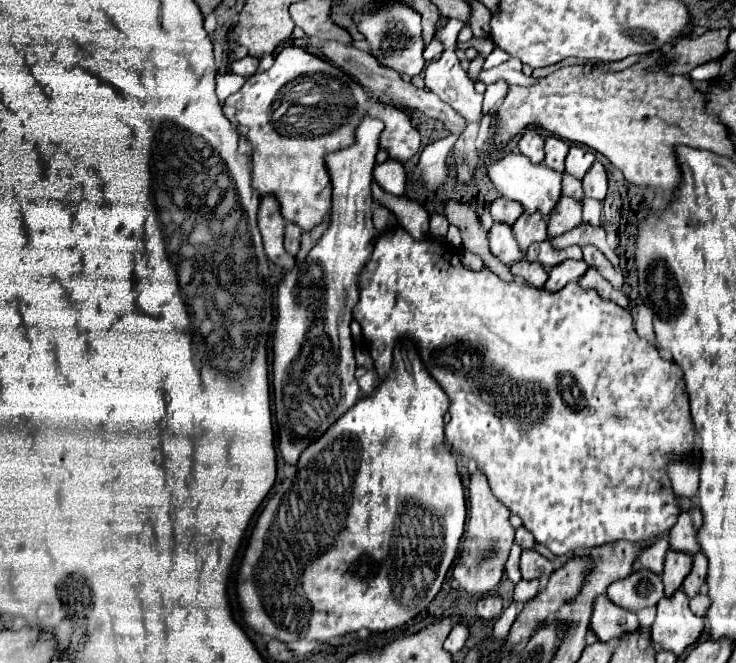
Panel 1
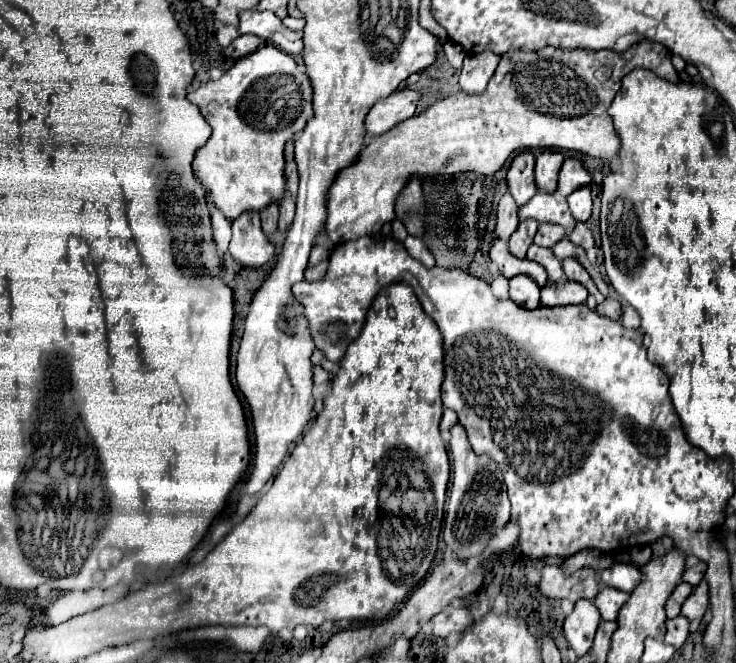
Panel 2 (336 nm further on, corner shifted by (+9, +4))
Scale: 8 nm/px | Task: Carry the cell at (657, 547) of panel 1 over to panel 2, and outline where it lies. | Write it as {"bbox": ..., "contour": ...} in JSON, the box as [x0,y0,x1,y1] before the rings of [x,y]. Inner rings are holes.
{"bbox":[601,564,643,592],"contour":[[[615,564],[615,566],[607,568],[607,570],[603,570],[601,578],[611,588],[617,588],[617,590],[623,590],[623,592],[631,592],[641,582],[643,574],[633,564]]]}

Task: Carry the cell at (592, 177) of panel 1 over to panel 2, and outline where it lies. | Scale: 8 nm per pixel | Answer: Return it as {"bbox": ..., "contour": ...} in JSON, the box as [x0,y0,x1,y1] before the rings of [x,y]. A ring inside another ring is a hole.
{"bbox":[567,186,593,222],"contour":[[[589,186],[577,188],[573,194],[567,196],[567,202],[569,202],[569,210],[571,210],[571,214],[573,214],[575,220],[579,220],[579,222],[587,222],[589,220],[591,206],[593,206],[591,188]]]}

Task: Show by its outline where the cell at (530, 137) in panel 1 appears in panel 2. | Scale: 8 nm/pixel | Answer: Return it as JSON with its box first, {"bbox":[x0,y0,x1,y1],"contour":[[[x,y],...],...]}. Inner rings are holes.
{"bbox":[507,150,537,206],"contour":[[[525,150],[517,154],[509,166],[507,184],[517,206],[525,204],[525,200],[529,200],[537,192],[535,178],[533,178],[533,164],[535,164],[535,156]]]}

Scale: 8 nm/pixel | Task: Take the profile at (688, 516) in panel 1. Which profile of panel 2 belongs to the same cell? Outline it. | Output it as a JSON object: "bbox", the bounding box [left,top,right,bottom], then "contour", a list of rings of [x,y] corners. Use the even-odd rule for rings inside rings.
{"bbox":[683,562,707,586],"contour":[[[697,562],[693,566],[687,566],[685,572],[683,572],[683,582],[689,582],[691,586],[697,586],[697,582],[701,582],[705,570],[707,570],[705,562]]]}

